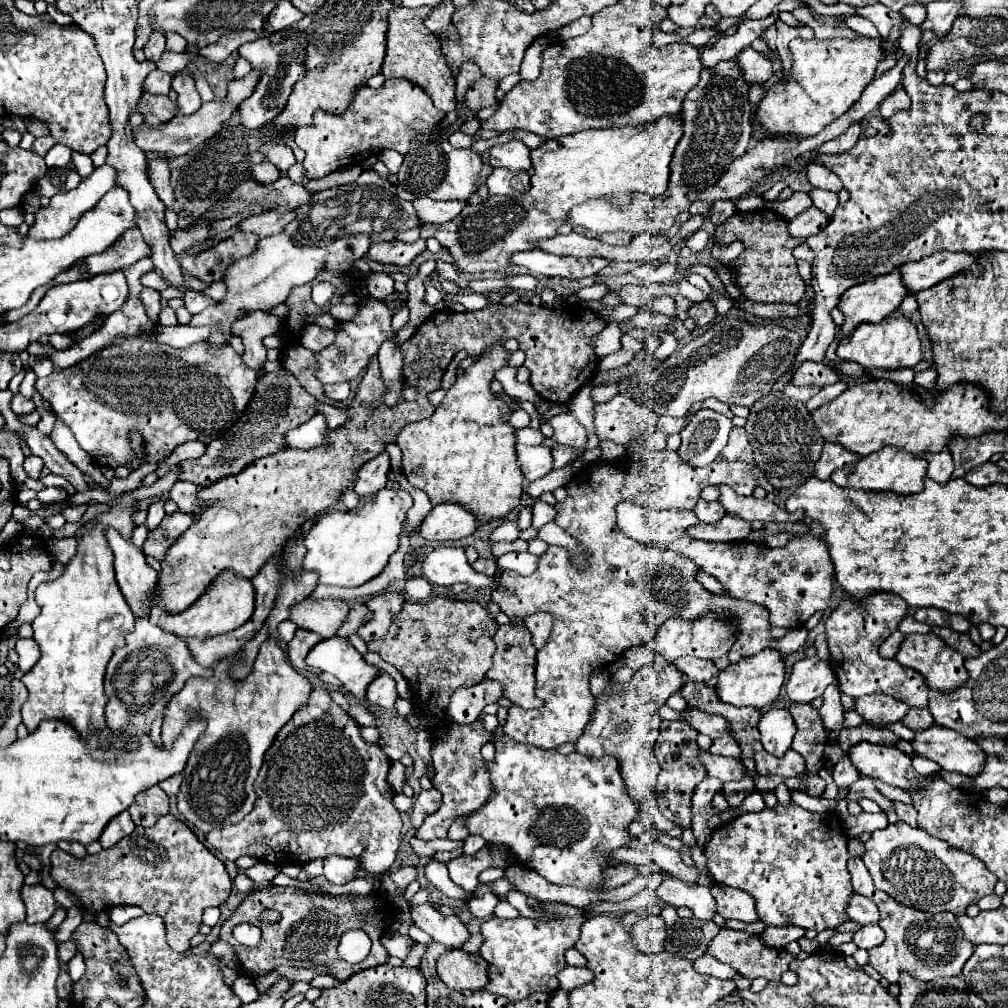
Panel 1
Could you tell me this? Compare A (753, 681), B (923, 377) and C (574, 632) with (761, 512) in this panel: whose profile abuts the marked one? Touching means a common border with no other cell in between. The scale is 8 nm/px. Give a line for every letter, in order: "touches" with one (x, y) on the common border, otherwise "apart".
A: apart
B: apart
C: touches (734, 490)

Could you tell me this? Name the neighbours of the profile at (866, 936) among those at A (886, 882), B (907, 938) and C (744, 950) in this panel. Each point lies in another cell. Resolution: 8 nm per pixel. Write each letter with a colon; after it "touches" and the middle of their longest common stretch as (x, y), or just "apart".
A: apart
B: touches (883, 939)
C: apart

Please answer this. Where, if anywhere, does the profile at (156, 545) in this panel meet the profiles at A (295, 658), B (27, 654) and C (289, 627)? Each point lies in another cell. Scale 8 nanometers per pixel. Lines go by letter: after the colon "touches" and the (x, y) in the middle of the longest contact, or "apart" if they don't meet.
A: apart
B: apart
C: apart

